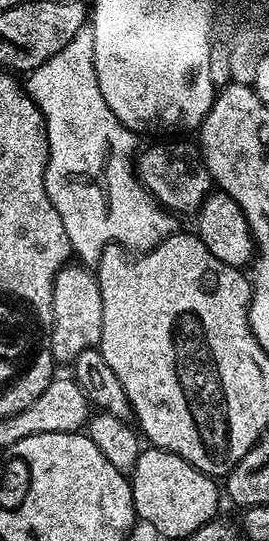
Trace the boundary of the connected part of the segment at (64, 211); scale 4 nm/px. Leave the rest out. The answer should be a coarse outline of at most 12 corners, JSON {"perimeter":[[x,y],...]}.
{"perimeter":[[94,26],[25,78],[73,256],[175,232],[104,103]]}

